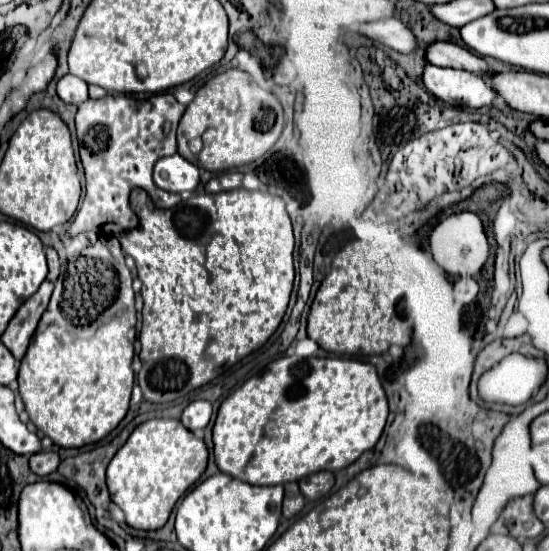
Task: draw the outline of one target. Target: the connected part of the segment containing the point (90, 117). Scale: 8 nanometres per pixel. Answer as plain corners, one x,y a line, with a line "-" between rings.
108,94
100,100
90,98
78,106
76,134
86,170
86,198
70,224
70,236
88,230
102,236
116,236
136,228
138,216
128,202
132,188
150,190
156,208
172,208
180,202
178,194
164,192
154,184
152,168
156,160
177,153
176,132
184,110
172,94
154,94
150,100

